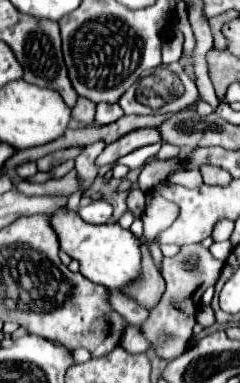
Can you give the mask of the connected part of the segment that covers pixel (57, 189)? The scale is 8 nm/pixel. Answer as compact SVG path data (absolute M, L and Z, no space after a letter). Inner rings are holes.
M72 170L62 178L50 178L44 184L32 184L26 180L16 182L16 190L26 196L70 196L76 190L80 190L82 182L78 178L78 172Z

